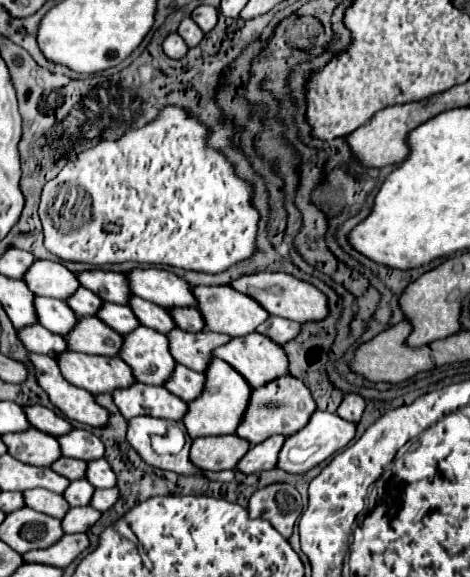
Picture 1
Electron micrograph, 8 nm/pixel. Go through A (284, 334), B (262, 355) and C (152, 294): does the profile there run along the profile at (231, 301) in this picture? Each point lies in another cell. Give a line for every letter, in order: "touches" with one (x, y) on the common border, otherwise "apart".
A: touches (261, 323)
B: touches (243, 335)
C: touches (193, 296)

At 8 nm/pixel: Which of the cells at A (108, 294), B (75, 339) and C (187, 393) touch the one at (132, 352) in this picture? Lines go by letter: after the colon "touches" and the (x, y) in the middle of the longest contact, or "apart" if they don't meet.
A: apart
B: touches (120, 346)
C: touches (169, 375)

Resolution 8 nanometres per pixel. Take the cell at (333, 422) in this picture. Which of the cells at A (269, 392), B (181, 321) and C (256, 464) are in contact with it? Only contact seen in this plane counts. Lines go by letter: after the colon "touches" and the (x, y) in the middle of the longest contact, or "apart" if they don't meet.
A: touches (303, 427)
B: apart
C: touches (278, 452)

